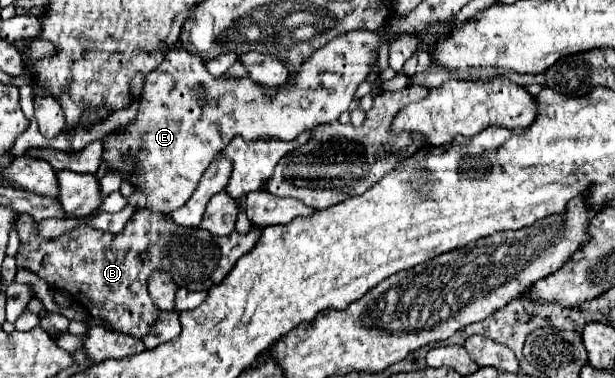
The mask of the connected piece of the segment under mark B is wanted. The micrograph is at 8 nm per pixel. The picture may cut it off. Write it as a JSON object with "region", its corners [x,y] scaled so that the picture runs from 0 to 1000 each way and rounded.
{"region":[[[224,553],[215,569],[215,579],[202,595],[202,611],[195,616],[159,611],[143,595],[127,595],[114,616],[94,632],[75,638],[59,622],[59,585],[49,569],[33,569],[29,622],[33,622],[36,648],[26,675],[26,696],[29,706],[46,706],[62,733],[68,733],[85,759],[85,770],[98,770],[117,796],[124,796],[143,833],[172,849],[182,876],[195,876],[215,892],[234,892],[260,828],[241,780],[241,738],[250,717],[273,717],[283,749],[289,759],[302,759],[306,770],[335,770],[345,754],[354,754],[377,717],[377,706],[393,675],[410,664],[410,653],[423,632],[423,616],[426,616],[426,601],[410,595],[410,606],[397,622],[387,611],[377,611],[367,627],[351,627],[351,622],[341,622],[341,611],[328,601],[289,595],[270,563]]]}

